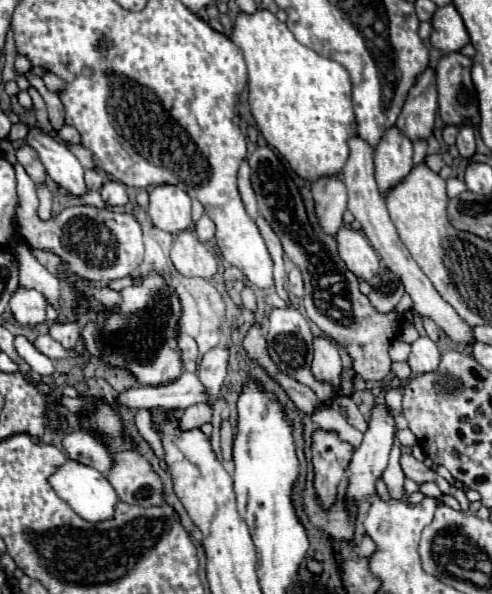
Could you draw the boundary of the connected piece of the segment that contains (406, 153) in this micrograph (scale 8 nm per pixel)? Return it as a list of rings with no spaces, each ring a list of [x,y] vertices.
[[[397,127],[385,131],[383,141],[375,149],[375,181],[383,197],[411,173],[411,155],[413,143]]]

